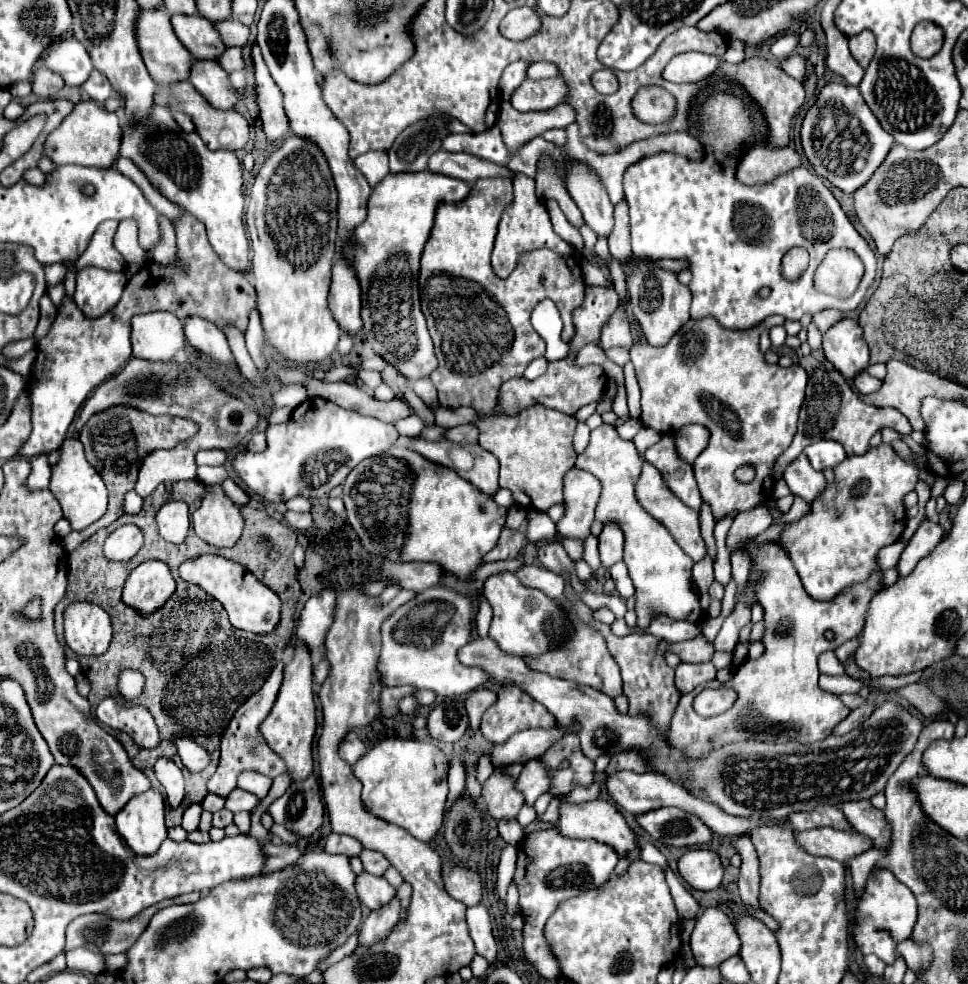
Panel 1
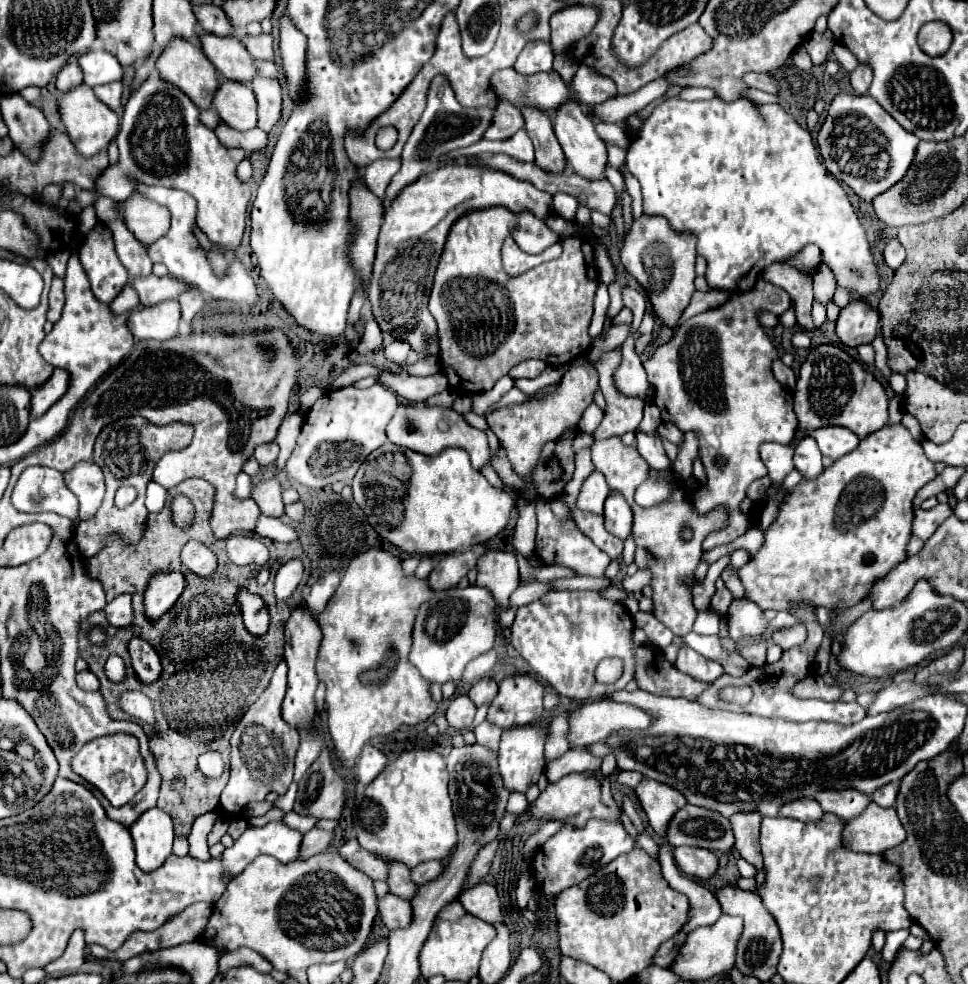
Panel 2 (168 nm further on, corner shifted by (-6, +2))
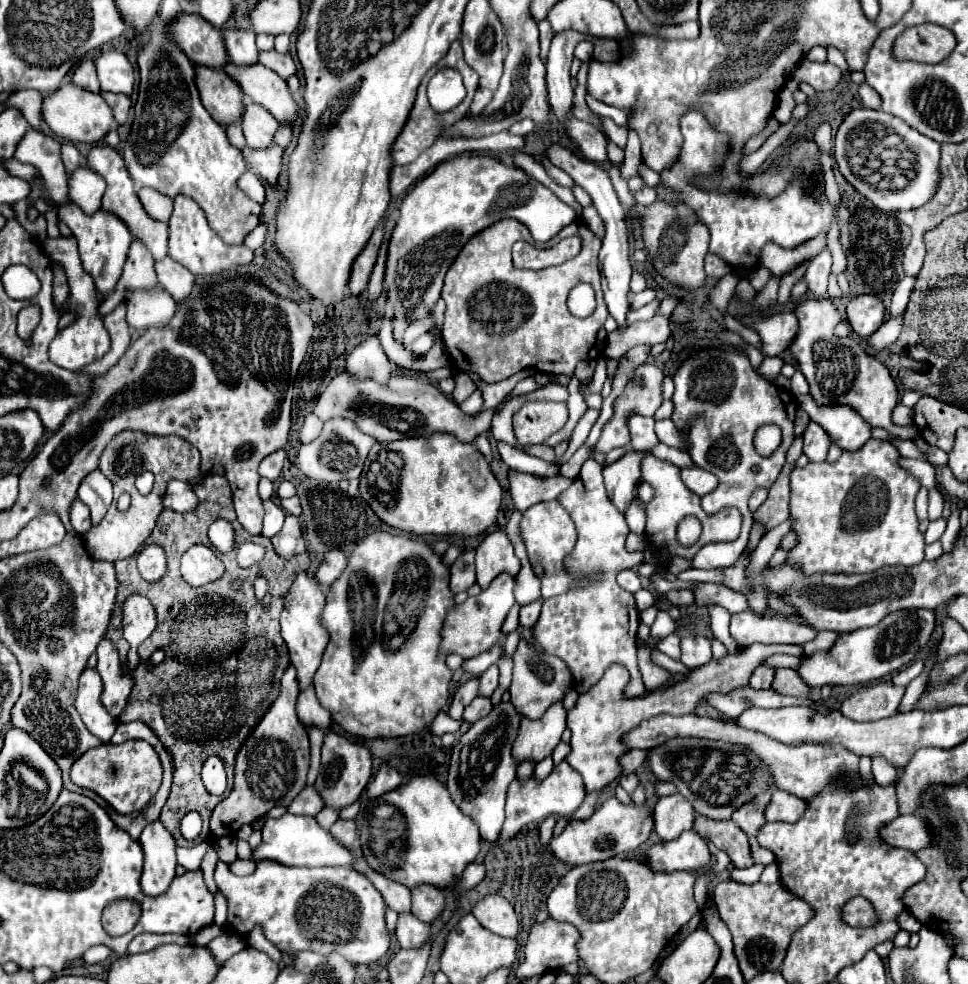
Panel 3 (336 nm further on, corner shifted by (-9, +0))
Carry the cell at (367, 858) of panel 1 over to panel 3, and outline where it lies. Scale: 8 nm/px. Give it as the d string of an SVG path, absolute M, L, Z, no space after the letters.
M419 886L413 890L413 914L425 922L431 924L439 914L443 914L445 906L445 892L433 888L433 886Z

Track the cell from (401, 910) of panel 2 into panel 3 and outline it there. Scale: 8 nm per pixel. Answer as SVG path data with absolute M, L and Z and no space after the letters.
M399 914L395 934L401 948L421 948L431 942L431 928L419 922L413 914Z

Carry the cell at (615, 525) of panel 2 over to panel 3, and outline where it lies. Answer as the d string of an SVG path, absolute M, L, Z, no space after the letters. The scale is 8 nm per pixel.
M627 450L625 456L603 468L609 498L621 512L625 512L627 504L635 498L635 488L641 480L641 460L645 456L645 452Z

